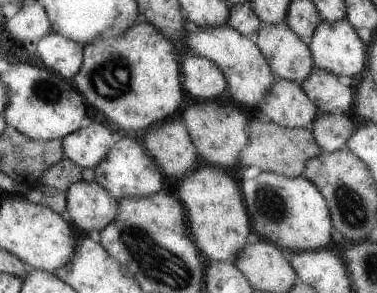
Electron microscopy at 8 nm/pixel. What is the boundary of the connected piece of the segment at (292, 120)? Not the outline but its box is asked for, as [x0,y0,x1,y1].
[258,79,319,129]

